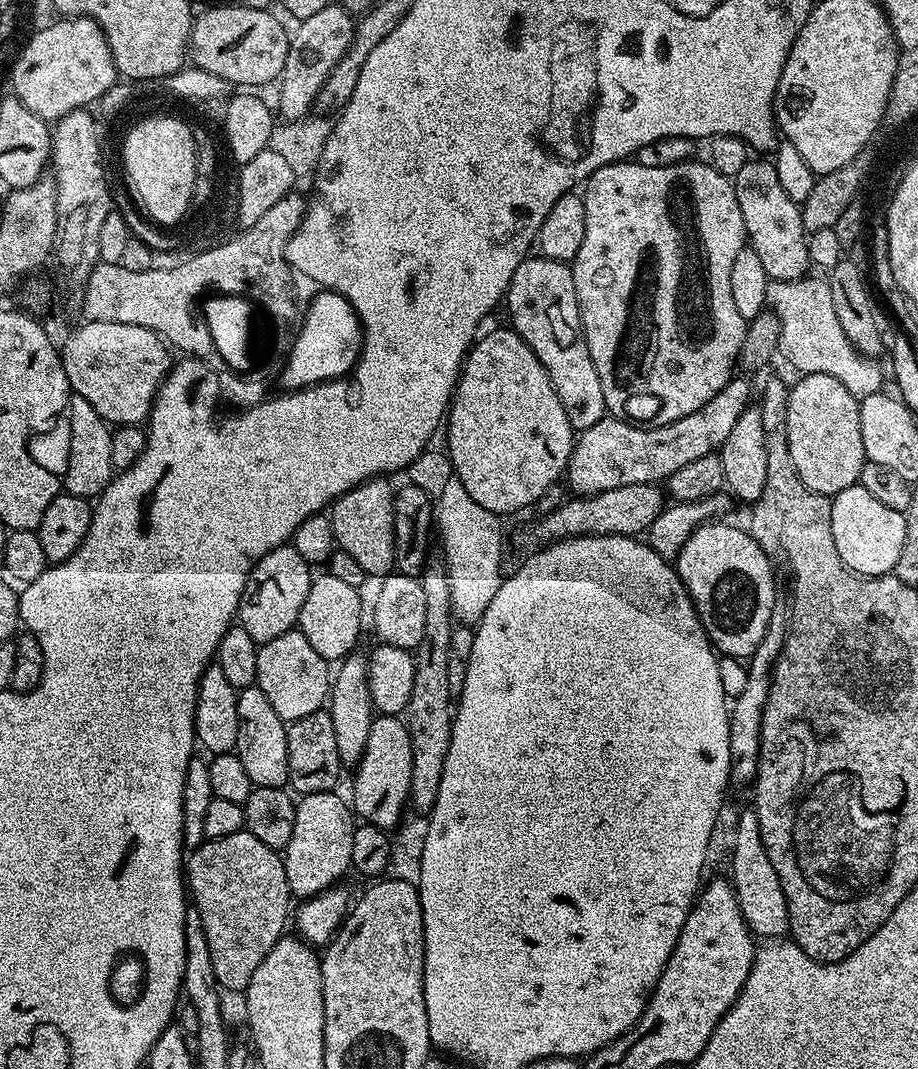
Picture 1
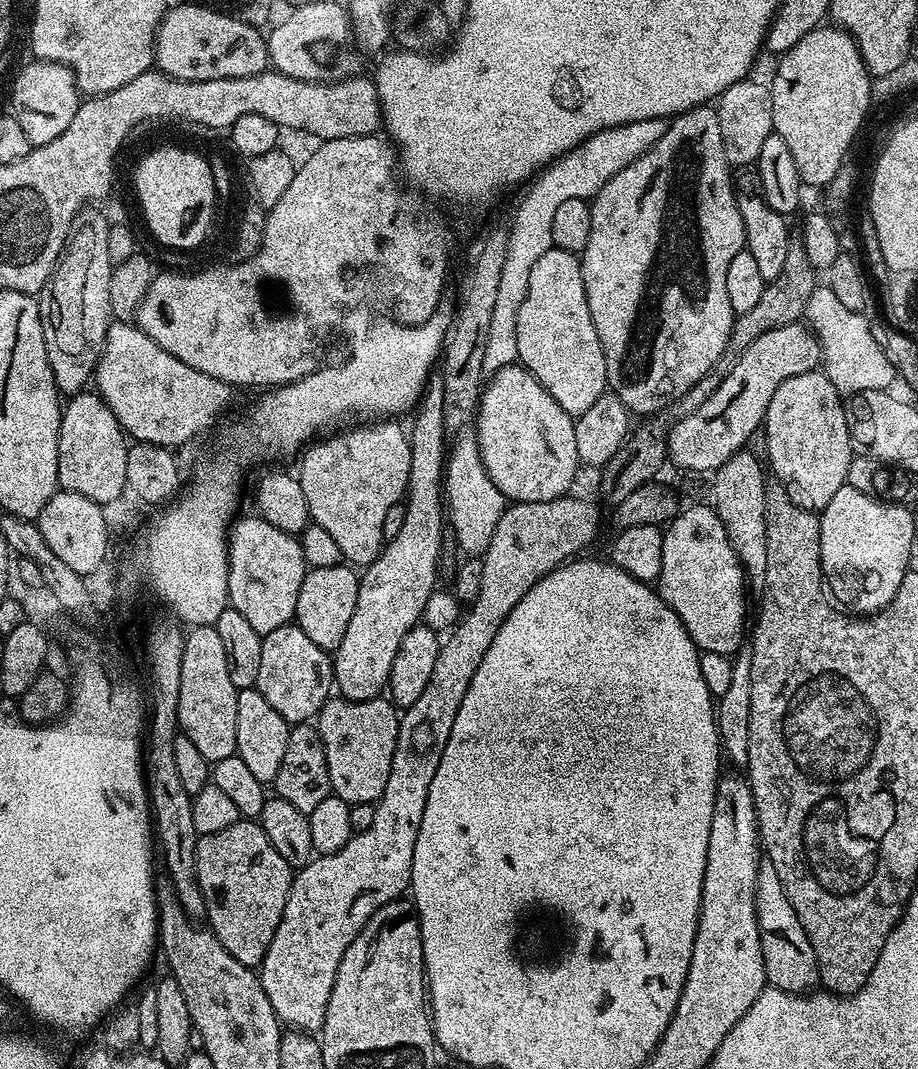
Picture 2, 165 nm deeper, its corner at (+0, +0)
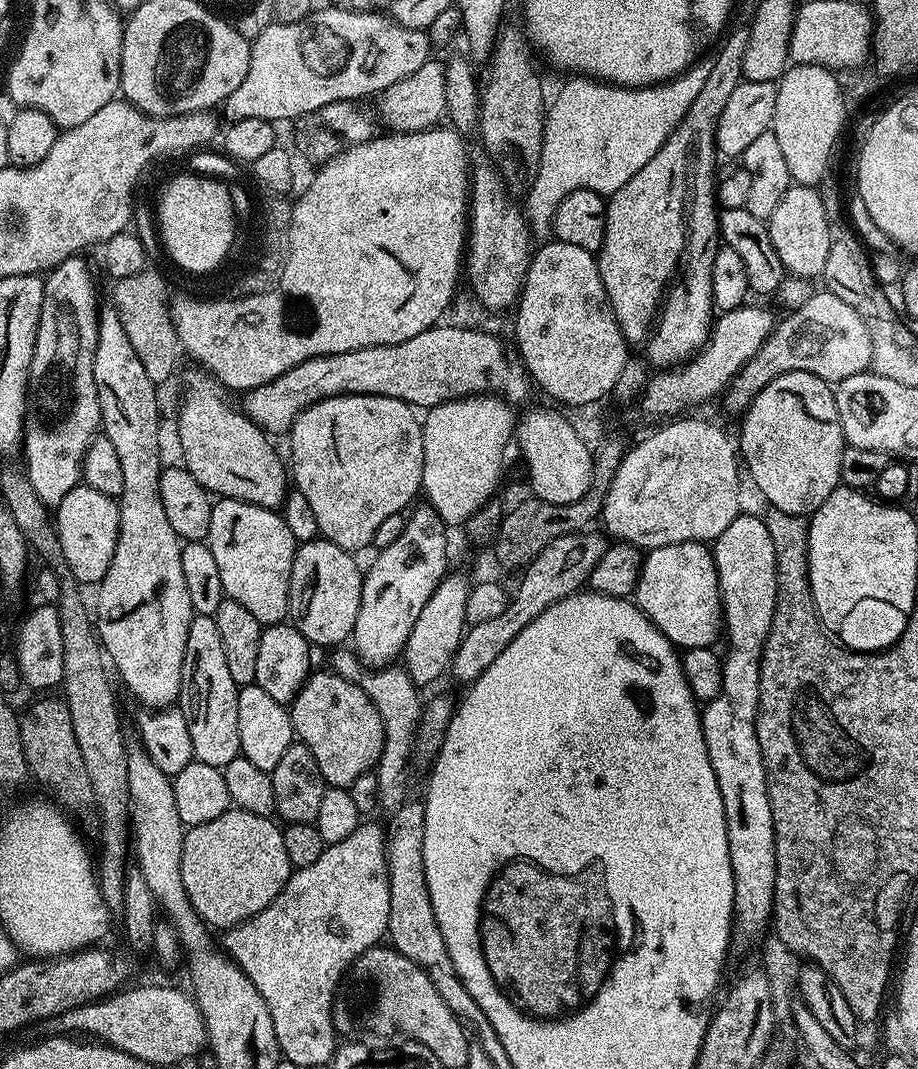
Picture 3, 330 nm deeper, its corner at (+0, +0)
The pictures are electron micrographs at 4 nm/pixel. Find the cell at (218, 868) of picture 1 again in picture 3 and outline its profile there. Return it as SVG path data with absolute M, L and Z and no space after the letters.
M235 806L214 818L214 822L202 822L202 826L194 826L185 831L180 869L182 886L186 886L186 894L194 910L204 919L205 924L213 929L220 928L219 930L232 928L235 924L241 924L254 914L266 910L266 906L270 906L270 902L274 902L277 894L284 889L294 871L290 854L286 854L281 825L275 819L250 814Z

